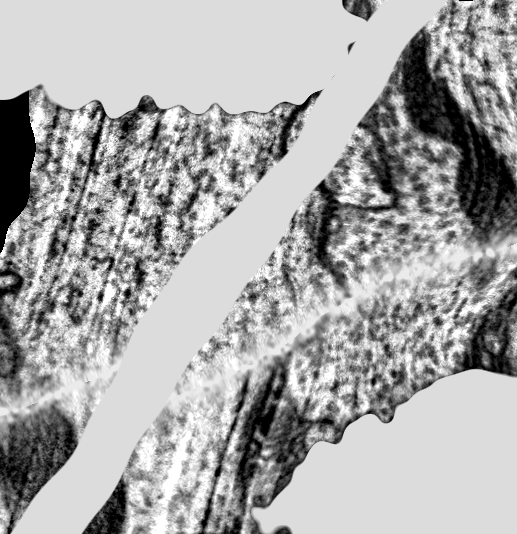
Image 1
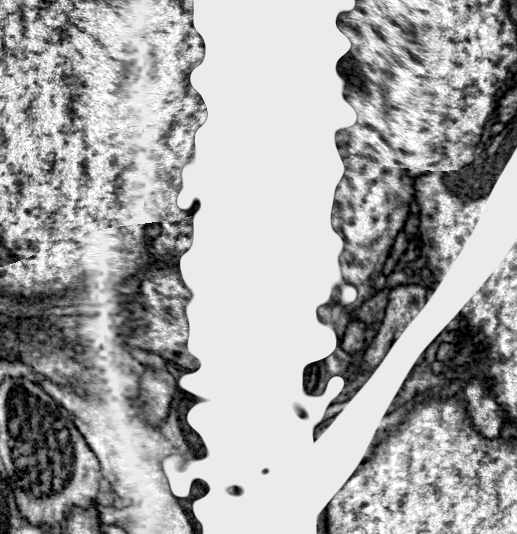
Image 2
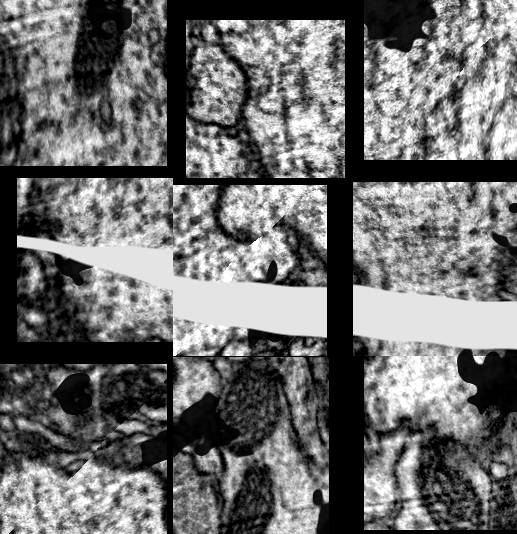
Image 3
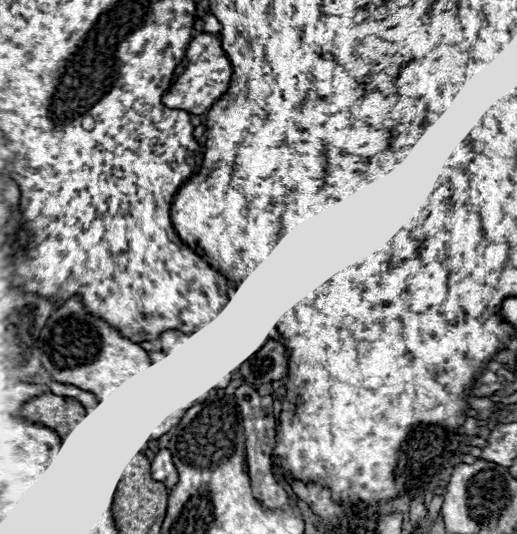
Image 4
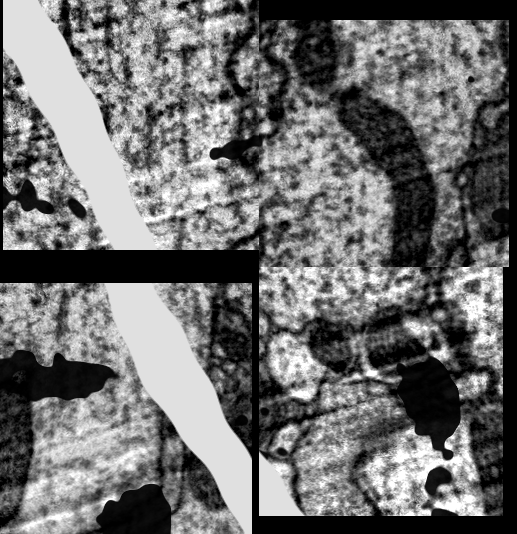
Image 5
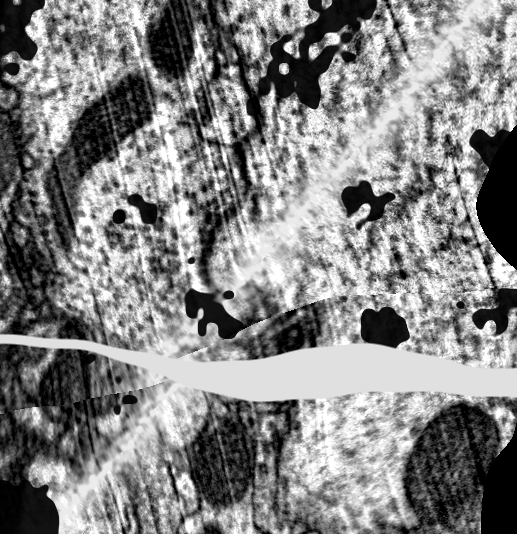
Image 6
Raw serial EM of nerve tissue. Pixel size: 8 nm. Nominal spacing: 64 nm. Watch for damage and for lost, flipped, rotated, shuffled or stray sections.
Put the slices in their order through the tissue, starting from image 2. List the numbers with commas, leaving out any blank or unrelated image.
2, 3, 4, 1, 6, 5

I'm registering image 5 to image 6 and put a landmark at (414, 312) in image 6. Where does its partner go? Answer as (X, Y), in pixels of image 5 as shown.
(71, 327)

